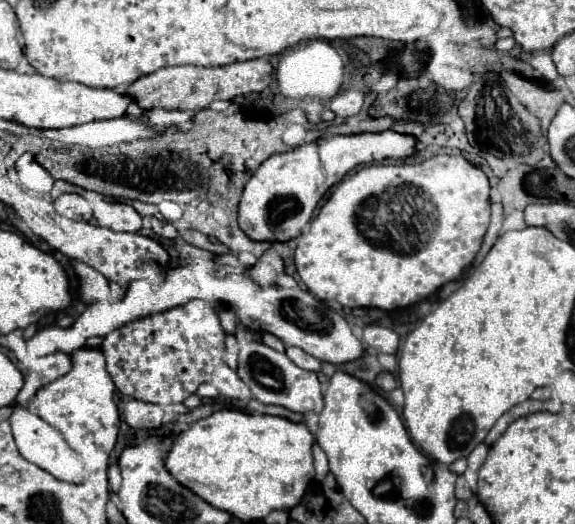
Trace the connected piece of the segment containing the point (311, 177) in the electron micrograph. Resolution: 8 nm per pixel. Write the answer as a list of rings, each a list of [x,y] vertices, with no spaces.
[[[394,130],[364,132],[352,136],[324,136],[316,142],[306,142],[298,148],[272,154],[250,176],[238,204],[238,224],[254,240],[286,242],[300,234],[306,226],[320,198],[338,184],[346,172],[358,164],[380,162],[384,158],[406,158],[416,150],[414,136],[398,134]]]

